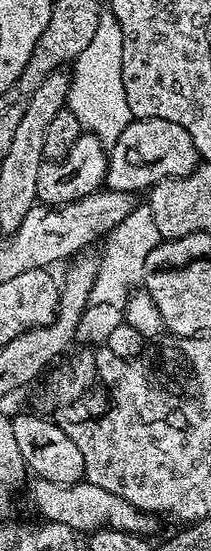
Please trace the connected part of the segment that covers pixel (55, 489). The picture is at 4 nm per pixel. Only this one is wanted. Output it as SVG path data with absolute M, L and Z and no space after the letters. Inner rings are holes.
M34 479L29 485L30 497L38 508L39 518L42 521L64 523L64 527L72 527L79 535L89 535L95 529L115 529L125 533L150 535L154 529L155 514L132 507L132 503L120 499L118 495L112 495L112 491L104 491L104 487L96 487L91 481L83 479L75 485L65 485Z

